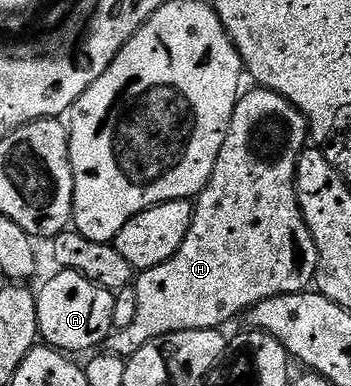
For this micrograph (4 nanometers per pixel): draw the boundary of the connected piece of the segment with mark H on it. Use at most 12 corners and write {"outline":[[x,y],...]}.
{"outline":[[240,97],[191,230],[108,351],[306,291],[309,122]]}

